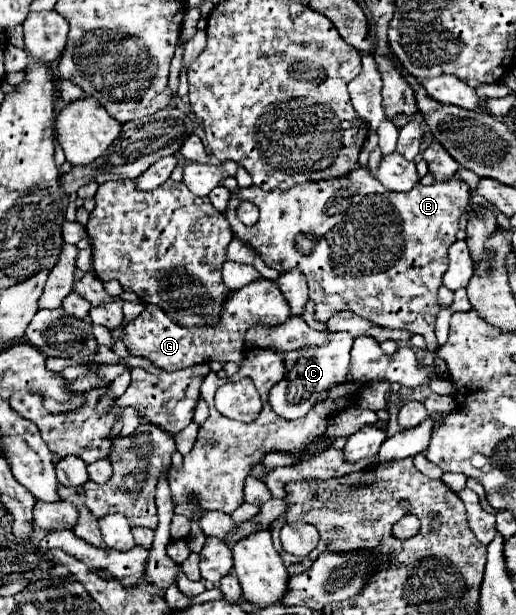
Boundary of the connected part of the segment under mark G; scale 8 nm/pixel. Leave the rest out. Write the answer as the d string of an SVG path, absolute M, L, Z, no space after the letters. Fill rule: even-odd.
M256 279L228 295L224 301L224 311L220 313L220 321L212 327L184 327L172 323L160 307L152 307L150 303L144 311L132 319L124 327L124 343L132 351L132 355L148 357L154 365L162 367L164 371L178 371L180 367L192 367L198 363L210 361L234 361L242 363L246 359L246 343L244 335L252 325L266 325L276 327L290 317L290 307L280 289L270 279Z

